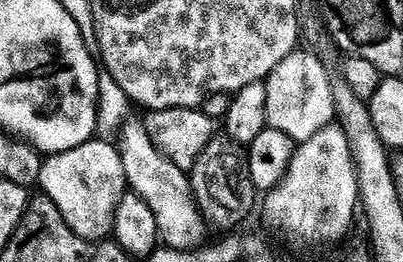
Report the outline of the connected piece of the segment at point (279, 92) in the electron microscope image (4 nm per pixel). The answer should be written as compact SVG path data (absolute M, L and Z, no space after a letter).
M302 49L295 50L294 54L280 61L264 84L267 91L267 128L284 133L295 144L308 141L320 129L335 122L332 81L326 77L321 65Z

